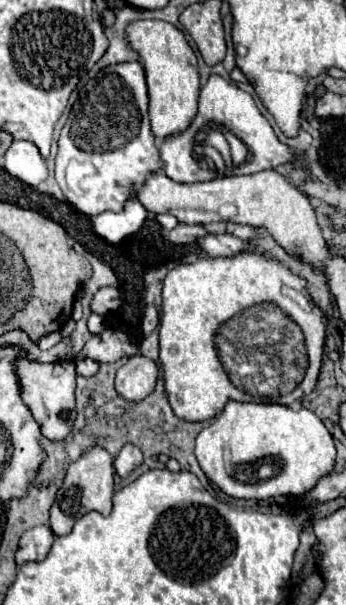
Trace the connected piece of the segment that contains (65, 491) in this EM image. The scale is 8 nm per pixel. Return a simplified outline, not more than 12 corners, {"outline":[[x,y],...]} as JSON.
{"outline":[[87,448],[51,506],[55,536],[95,510],[111,514],[113,456]]}

